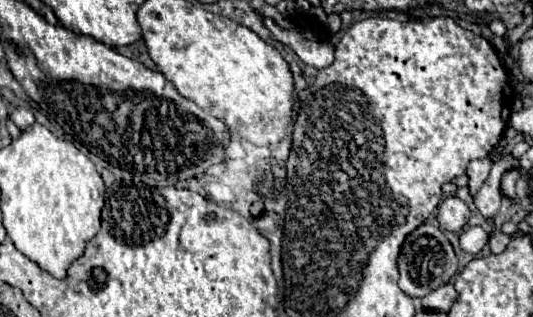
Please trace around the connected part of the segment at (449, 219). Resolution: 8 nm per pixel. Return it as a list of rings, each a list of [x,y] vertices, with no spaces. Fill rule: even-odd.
[[[455,195],[445,197],[439,205],[437,219],[443,231],[461,231],[463,225],[469,221],[469,217],[471,217],[469,207]]]

